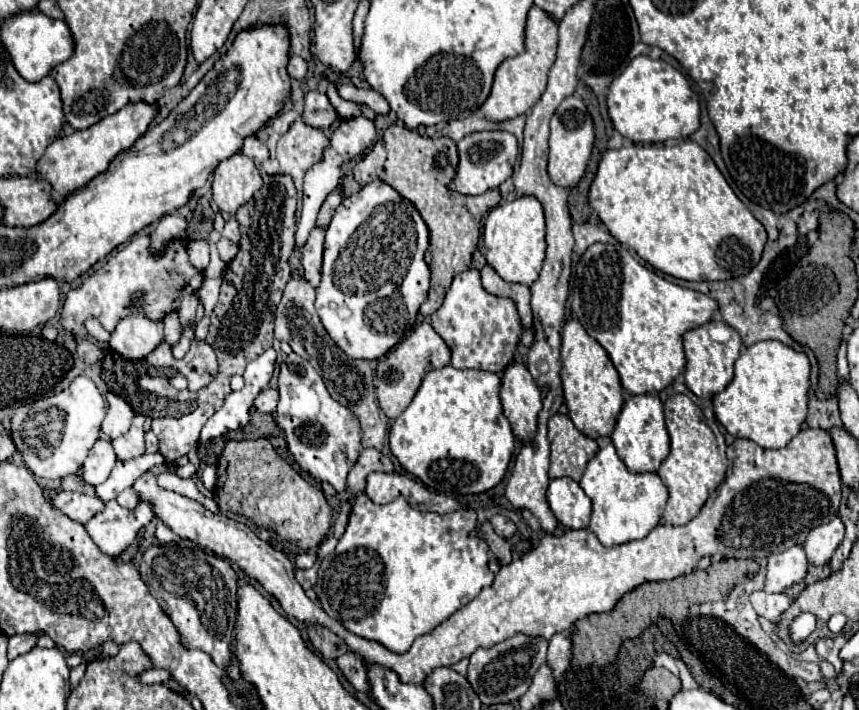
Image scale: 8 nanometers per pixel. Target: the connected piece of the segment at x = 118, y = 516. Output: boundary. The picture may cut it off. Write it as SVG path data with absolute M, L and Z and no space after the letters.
M109 501L101 513L85 523L93 543L109 557L117 559L133 541L143 525L153 519L153 511L139 503L135 511L123 509L117 501Z

